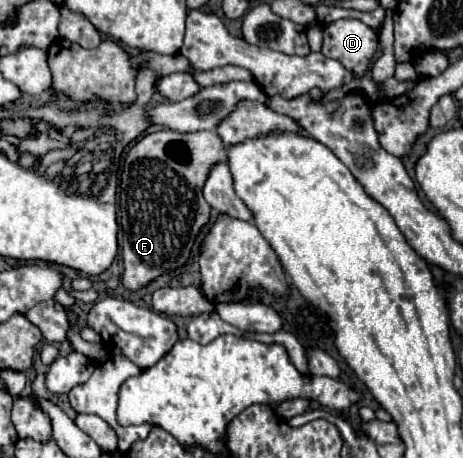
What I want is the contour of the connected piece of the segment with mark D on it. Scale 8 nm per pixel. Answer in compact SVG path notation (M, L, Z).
M339 19L323 29L323 49L325 57L337 59L353 77L365 77L369 71L369 61L377 53L379 39L377 31L367 27L357 19Z

